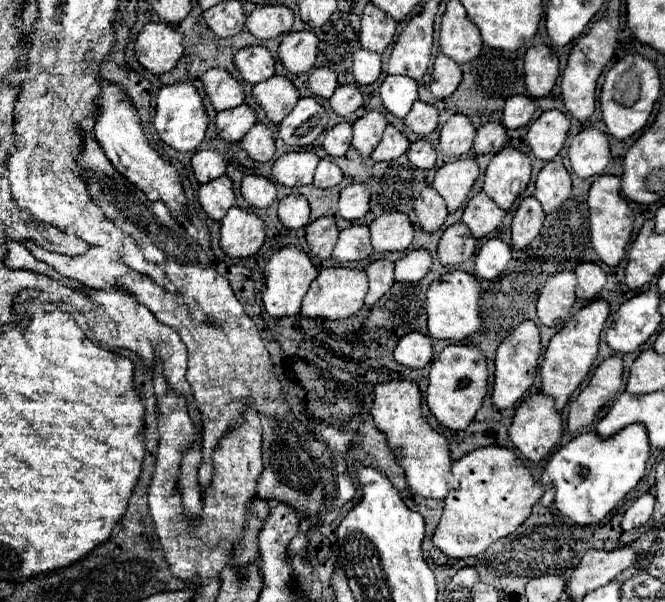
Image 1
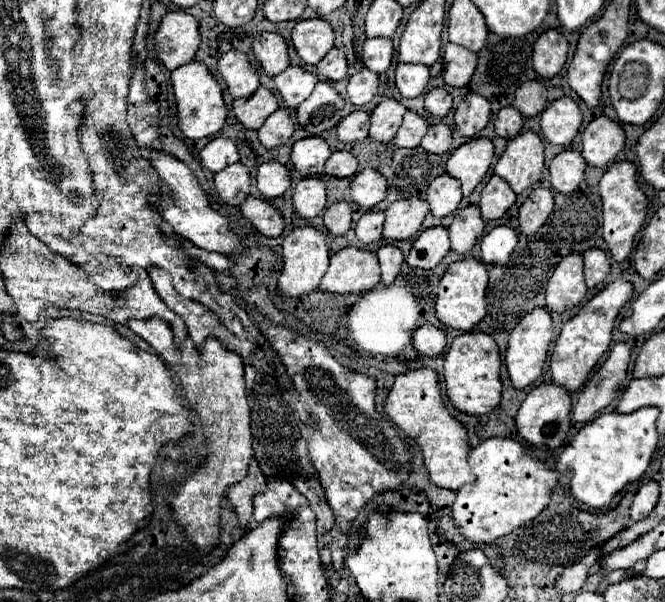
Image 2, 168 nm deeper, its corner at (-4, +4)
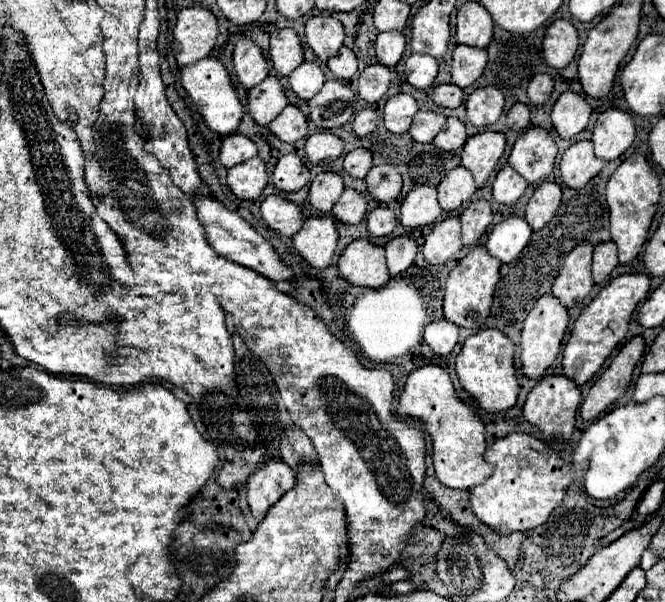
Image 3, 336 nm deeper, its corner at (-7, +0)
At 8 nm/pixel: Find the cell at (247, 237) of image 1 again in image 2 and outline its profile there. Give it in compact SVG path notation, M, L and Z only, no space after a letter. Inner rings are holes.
M249 196L241 204L241 214L253 222L253 226L263 234L263 236L279 236L285 228L283 214L279 208L275 208L269 200L263 198L253 198Z

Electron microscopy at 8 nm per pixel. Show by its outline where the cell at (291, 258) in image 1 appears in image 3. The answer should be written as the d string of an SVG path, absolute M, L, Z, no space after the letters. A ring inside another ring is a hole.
M312 216L304 222L300 232L292 238L294 250L318 270L330 266L334 250L336 250L336 226L328 216Z

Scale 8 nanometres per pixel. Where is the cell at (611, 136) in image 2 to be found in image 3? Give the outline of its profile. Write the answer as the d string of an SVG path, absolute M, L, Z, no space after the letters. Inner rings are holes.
M610 108L602 112L596 120L592 136L594 154L606 162L616 160L632 146L634 134L636 130L632 116L618 108Z

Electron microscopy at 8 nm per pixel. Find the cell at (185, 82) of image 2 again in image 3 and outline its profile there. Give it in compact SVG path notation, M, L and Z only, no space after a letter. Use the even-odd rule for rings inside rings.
M208 56L208 58L204 58L204 60L196 62L196 64L184 66L182 68L182 86L186 88L188 96L192 98L194 106L200 112L200 116L204 118L204 124L212 132L228 136L238 128L244 110L242 110L242 104L240 104L240 100L236 96L232 80L230 80L230 76L228 76L228 72L226 72L226 68L222 66L220 60Z

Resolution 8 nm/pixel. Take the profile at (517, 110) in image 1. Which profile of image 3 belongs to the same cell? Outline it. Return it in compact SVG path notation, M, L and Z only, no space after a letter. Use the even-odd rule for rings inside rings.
M548 74L534 76L530 80L530 84L528 84L528 100L530 100L530 104L542 106L550 98L552 86L554 86L554 82L552 82L552 78Z

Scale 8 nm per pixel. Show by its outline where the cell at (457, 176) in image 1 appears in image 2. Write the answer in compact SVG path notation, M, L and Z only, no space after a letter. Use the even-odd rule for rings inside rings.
M473 138L453 150L451 158L447 160L447 174L461 182L465 198L483 182L493 154L495 146L489 138Z

